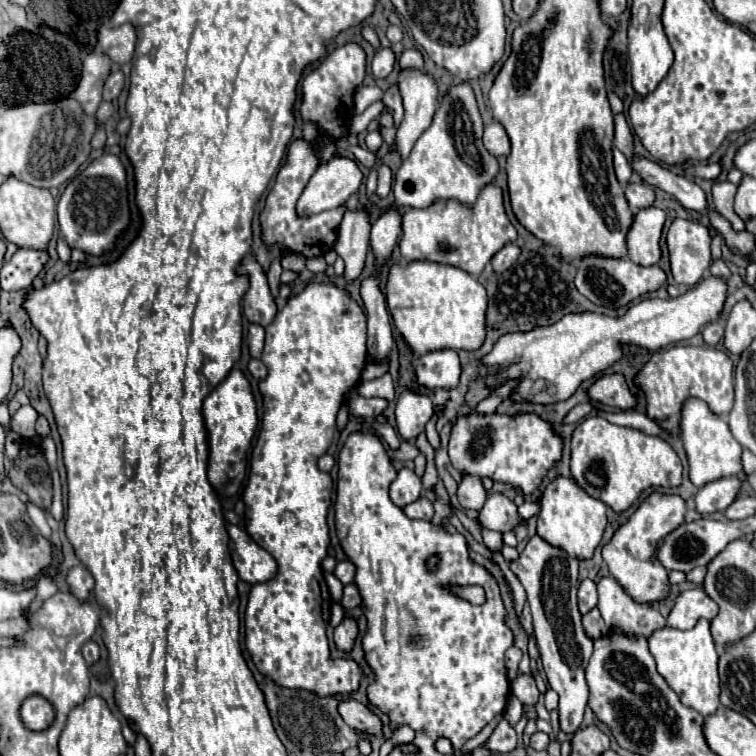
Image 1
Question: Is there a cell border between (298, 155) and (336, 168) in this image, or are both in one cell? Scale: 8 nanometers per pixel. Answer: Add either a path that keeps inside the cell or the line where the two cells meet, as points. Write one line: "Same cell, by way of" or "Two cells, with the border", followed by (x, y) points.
Two cells, with the border (320, 165), (299, 197), (296, 206), (298, 216), (315, 216), (316, 214), (345, 206)

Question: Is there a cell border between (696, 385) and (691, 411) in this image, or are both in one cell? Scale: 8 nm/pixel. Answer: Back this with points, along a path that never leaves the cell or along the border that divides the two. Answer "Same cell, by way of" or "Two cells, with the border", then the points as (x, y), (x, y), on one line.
Two cells, with the border (679, 435), (681, 407), (689, 397), (702, 399), (709, 405), (713, 413), (727, 417)

